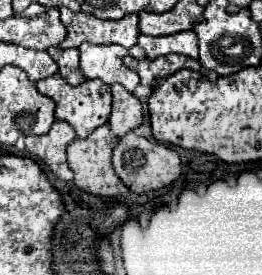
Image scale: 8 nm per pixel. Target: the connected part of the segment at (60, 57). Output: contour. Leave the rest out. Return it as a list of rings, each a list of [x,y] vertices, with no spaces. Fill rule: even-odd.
[[[47,48],[49,56],[57,62],[59,66],[59,74],[69,82],[69,84],[79,84],[83,80],[83,76],[71,76],[73,72],[79,72],[79,50],[77,48],[69,48],[69,50],[63,50],[63,48]]]

